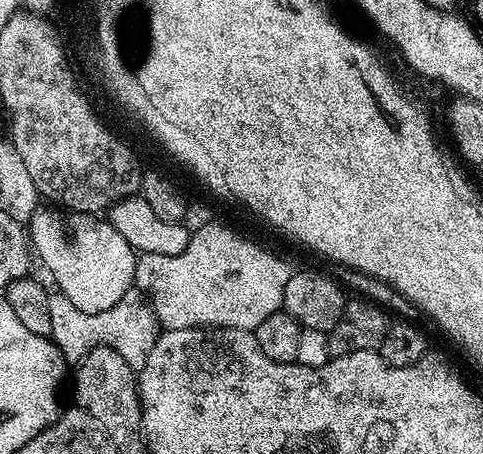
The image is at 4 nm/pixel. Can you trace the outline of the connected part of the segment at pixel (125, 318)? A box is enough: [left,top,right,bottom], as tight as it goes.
[50,287,152,357]

